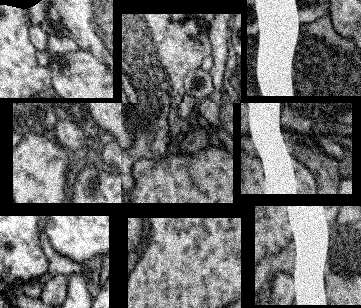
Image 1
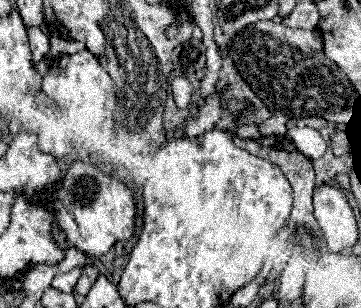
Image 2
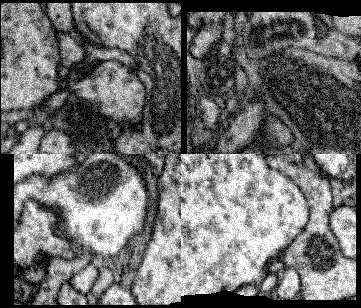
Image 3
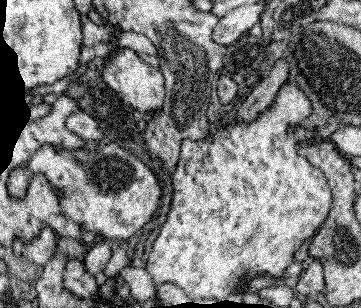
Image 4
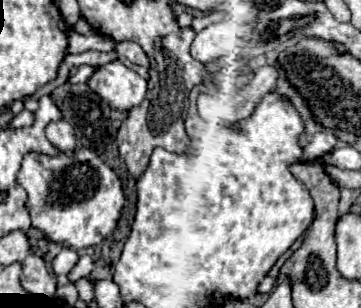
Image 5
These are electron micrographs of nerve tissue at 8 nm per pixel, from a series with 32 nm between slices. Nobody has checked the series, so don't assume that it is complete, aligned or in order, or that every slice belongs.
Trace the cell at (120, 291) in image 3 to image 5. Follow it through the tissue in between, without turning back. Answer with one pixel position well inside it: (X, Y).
(108, 295)

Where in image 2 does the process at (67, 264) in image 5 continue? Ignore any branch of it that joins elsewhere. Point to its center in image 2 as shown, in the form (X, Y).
(62, 283)

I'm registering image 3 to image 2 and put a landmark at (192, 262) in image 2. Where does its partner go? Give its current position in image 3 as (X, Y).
(190, 260)

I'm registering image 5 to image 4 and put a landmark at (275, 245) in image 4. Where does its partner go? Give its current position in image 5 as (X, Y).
(244, 262)

